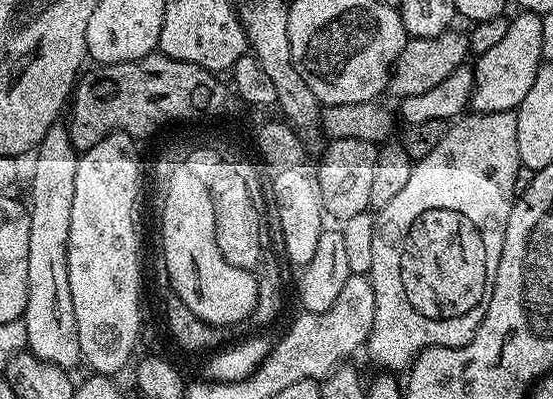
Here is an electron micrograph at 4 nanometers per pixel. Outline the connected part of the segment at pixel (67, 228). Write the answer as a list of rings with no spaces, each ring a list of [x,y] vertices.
[[[61,123],[52,125],[32,154],[33,174],[29,177],[29,197],[27,196],[31,236],[27,239],[27,307],[23,318],[27,331],[25,343],[28,352],[66,371],[73,371],[83,361],[79,331],[75,327],[75,303],[71,303],[71,283],[67,279],[67,239],[71,231],[71,199],[75,199],[78,156],[79,150],[71,143],[68,128]]]

